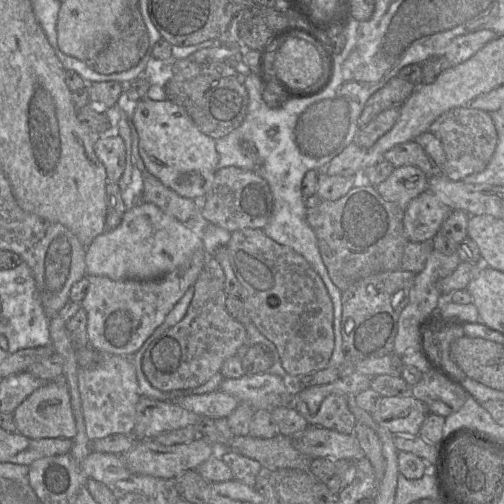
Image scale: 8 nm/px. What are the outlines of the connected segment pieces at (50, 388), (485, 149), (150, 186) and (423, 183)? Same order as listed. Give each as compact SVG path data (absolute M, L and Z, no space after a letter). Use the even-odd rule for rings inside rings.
M62 380L49 381L35 390L12 414L17 432L31 439L67 438L73 440L77 434L70 393Z
M459 107L449 110L431 124L428 132L441 141L445 151L445 163L437 172L454 181L483 170L497 144L497 132L490 114L475 108Z
M147 170L143 176L143 200L152 203L177 221L189 225L199 213L199 201L178 195Z
M415 166L396 167L391 175L376 186L387 201L405 209L409 202L428 188L428 176Z

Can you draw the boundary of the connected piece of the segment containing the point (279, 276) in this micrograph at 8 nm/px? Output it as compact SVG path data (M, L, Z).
M263 229L232 232L227 249L232 271L246 290L248 316L277 348L288 376L299 377L327 368L335 347L333 302L309 262L269 238Z

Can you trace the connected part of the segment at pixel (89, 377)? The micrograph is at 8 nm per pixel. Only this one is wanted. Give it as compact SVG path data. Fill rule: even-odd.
M101 353L101 361L94 368L78 369L78 386L90 441L114 434L133 434L140 395L135 368L129 357Z

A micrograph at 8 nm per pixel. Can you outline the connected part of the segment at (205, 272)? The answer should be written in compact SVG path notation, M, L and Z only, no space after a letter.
M207 257L193 285L194 295L185 316L155 339L143 355L142 370L152 387L162 392L199 387L247 343L245 328L226 310L224 283L222 267L214 257Z

